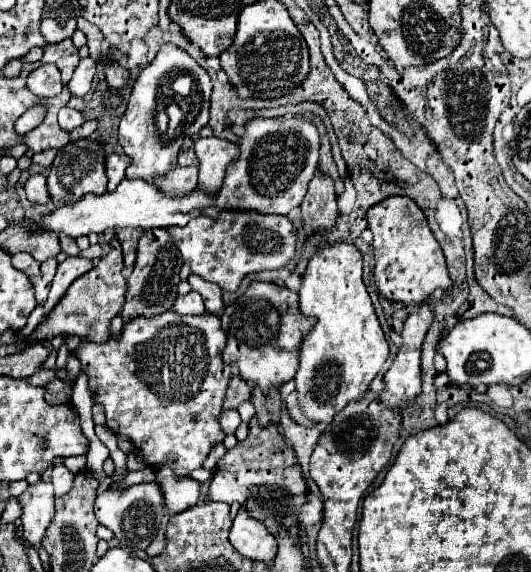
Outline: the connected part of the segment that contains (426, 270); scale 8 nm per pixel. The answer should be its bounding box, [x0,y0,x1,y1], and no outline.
[368,195,452,305]

